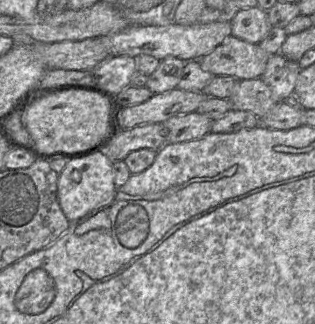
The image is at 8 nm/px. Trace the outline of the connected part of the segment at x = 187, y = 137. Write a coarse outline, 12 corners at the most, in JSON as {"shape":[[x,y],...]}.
{"shape":[[198,112],[175,116],[163,124],[166,144],[200,139],[212,123]]}

